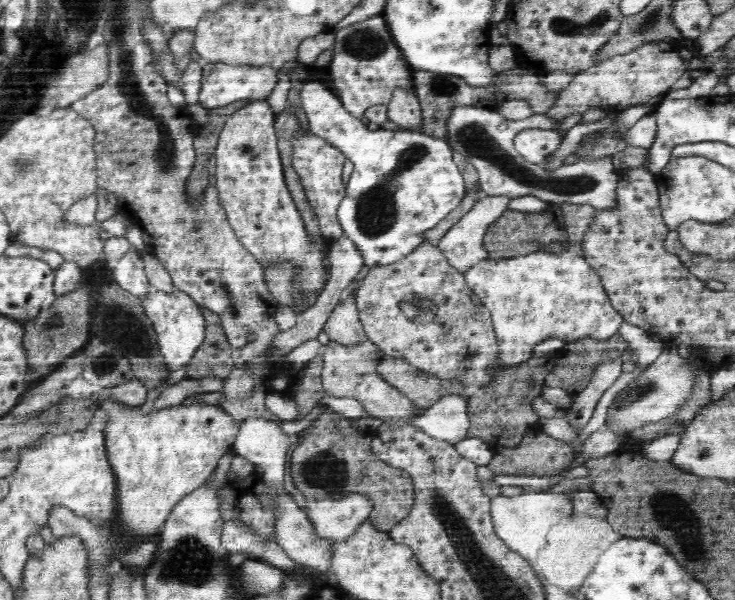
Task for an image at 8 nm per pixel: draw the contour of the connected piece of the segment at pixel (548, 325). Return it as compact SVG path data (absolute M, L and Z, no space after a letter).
M538 250L504 259L481 259L465 270L464 278L469 288L491 311L501 360L511 366L527 362L536 356L533 352L534 346L549 338L564 342L580 341L584 338L609 340L620 331L625 322L612 306L596 269L585 258L570 250L559 254Z

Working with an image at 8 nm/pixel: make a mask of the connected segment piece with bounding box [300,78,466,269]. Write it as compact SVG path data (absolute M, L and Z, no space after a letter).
M316 78L306 79L304 83L300 98L312 132L338 147L354 164L345 186L344 198L336 212L343 235L356 245L357 252L364 257L365 268L392 265L402 260L426 241L426 234L430 229L434 229L448 213L460 206L466 194L464 177L452 156L454 147L446 138L434 138L416 131L382 128L368 130L361 119L352 116L344 108L340 98L333 94L330 84Z

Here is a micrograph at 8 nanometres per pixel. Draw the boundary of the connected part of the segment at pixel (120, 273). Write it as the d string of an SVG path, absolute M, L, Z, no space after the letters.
M134 245L124 258L113 262L111 267L114 280L124 290L140 299L148 296L152 286L149 283L141 253Z

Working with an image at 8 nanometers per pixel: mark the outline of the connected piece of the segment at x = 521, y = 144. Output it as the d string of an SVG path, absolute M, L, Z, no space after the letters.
M528 128L518 132L514 137L513 145L516 152L528 162L542 163L562 142L562 133L556 130Z

